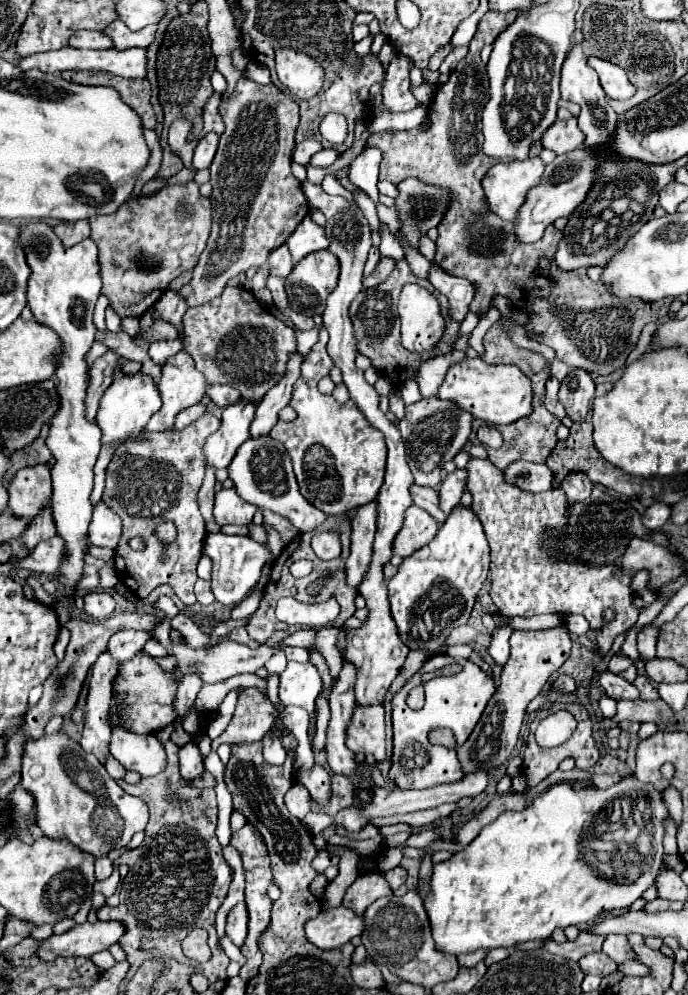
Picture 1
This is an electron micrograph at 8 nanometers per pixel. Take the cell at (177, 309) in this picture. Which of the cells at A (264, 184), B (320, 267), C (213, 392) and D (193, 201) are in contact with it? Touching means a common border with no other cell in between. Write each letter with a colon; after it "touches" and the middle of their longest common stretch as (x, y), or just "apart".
A: touches (183, 299)
B: apart
C: apart
D: touches (159, 298)

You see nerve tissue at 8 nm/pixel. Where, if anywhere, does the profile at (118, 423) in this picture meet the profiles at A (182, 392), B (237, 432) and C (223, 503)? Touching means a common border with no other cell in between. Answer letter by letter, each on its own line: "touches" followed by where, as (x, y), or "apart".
A: touches (158, 409)
B: apart
C: apart

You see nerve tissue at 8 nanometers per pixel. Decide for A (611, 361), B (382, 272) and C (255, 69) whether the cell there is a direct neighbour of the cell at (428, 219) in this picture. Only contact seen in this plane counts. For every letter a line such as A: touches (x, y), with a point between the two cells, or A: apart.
A: touches (431, 185)
B: apart
C: apart

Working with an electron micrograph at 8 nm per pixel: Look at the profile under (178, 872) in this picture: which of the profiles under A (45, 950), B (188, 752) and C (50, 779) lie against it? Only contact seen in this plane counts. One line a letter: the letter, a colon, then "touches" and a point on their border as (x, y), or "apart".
A: touches (116, 920)
B: touches (178, 760)
C: touches (141, 799)

